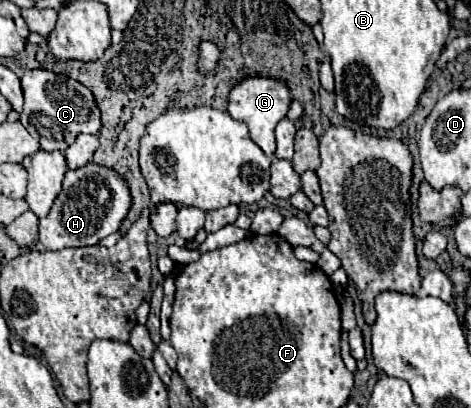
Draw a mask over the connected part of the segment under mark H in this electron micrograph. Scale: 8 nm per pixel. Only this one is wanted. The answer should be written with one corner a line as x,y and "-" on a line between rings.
86,164
78,170
68,170
64,176
62,192
54,200
54,206
46,218
40,220
40,242
46,250
64,250
78,246
92,246
112,232
118,232
126,210
130,208
130,192
114,170

